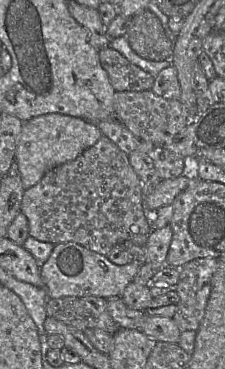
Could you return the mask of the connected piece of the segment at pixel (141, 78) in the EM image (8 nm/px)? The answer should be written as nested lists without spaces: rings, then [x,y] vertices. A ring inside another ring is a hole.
[[[111,47],[99,50],[102,68],[116,92],[151,90],[155,77],[132,64],[121,53]]]

